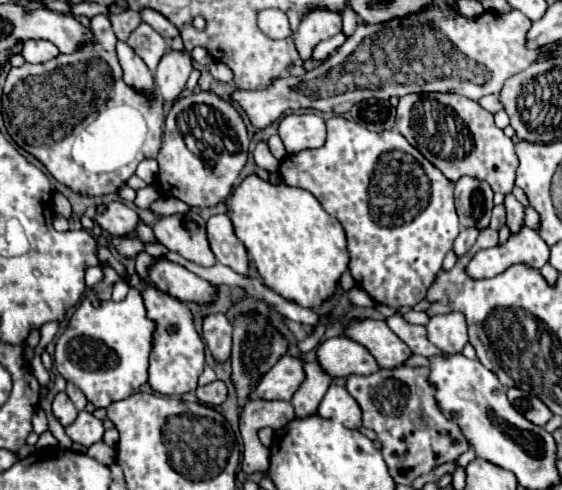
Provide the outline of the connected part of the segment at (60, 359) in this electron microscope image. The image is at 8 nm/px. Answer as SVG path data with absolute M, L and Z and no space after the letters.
M131 288L121 302L101 300L95 306L85 298L57 338L53 354L55 368L65 380L77 384L95 408L107 408L109 404L131 396L147 382L147 358L153 330L155 324L145 318L145 306L137 288Z

